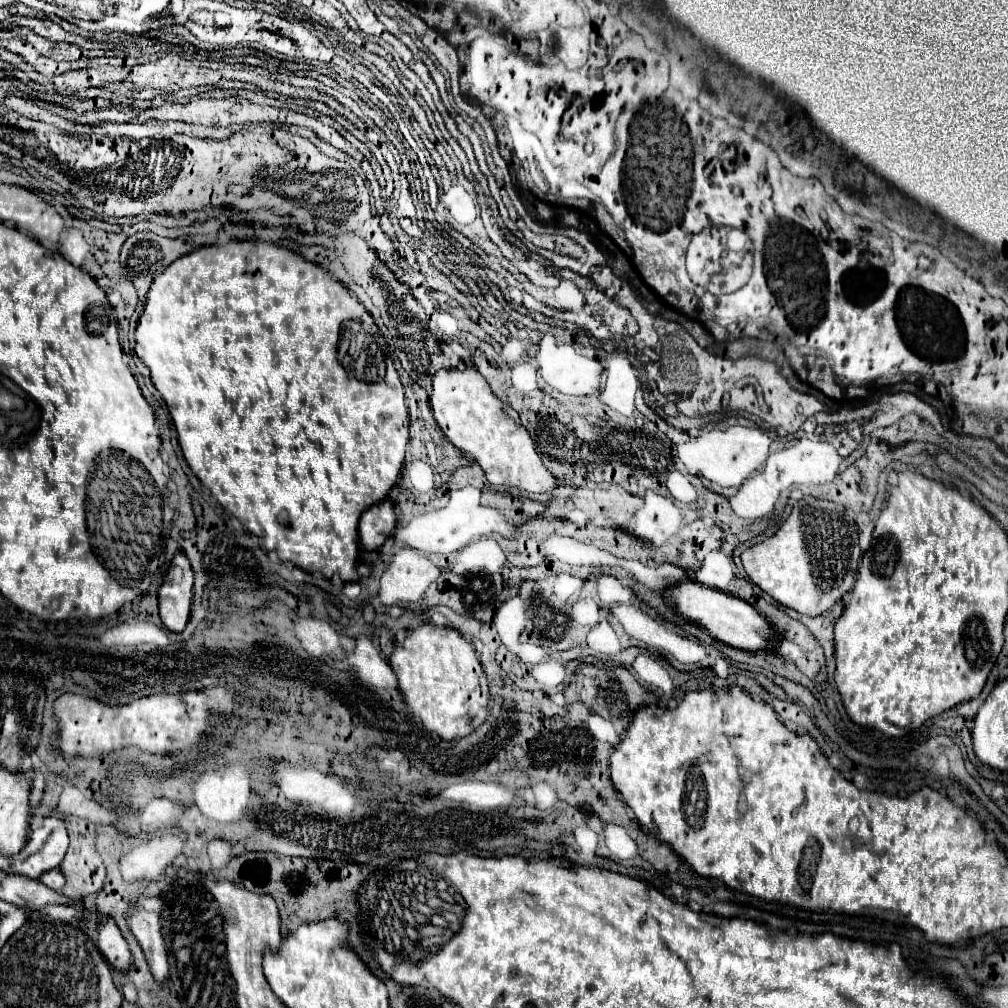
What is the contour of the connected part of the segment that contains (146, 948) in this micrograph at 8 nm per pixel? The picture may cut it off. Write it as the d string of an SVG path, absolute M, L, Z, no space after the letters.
M135 907L129 917L129 927L145 953L151 975L155 977L159 985L167 985L169 983L169 963L167 963L167 947L161 935L159 917L155 913Z

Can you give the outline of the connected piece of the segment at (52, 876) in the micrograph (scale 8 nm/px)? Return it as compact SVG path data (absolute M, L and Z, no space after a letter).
M53 869L53 871L45 871L41 877L39 877L41 883L45 883L47 887L51 887L53 891L61 891L63 887L63 873L59 869Z

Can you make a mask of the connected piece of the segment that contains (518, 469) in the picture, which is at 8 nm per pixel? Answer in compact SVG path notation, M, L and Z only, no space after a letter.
M477 369L437 371L429 393L429 405L445 437L471 461L477 461L491 485L519 487L527 493L551 493L557 479L543 465L529 431L507 403L501 403Z

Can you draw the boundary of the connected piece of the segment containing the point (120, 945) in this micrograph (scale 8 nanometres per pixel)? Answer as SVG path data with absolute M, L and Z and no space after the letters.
M103 917L97 933L99 933L99 951L103 953L107 963L119 973L129 971L133 965L133 955L115 921L109 917Z

